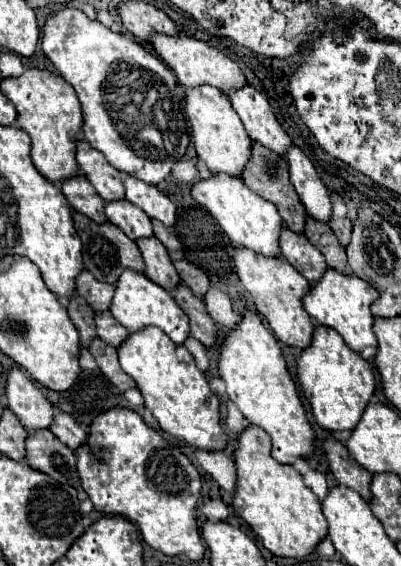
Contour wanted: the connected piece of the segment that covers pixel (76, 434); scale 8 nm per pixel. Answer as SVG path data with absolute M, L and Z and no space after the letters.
M58 411L58 413L54 415L54 421L52 421L52 425L50 425L50 431L52 431L64 445L68 445L72 451L76 451L76 449L78 449L80 445L84 445L84 441L86 441L86 431L74 421L72 415L62 413L62 411Z

